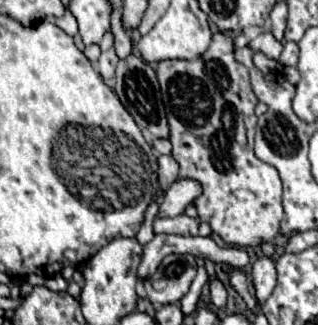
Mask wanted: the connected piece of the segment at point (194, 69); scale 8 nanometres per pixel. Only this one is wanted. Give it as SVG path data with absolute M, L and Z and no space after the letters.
M227 32L213 34L211 46L207 48L207 56L211 56L211 58L207 58L207 66L205 66L205 58L197 58L197 60L163 60L157 66L157 76L159 76L159 84L161 84L161 96L163 96L163 104L165 104L165 112L167 112L167 120L169 120L169 140L171 140L171 146L173 146L173 158L179 162L179 178L195 178L203 186L203 194L195 200L199 220L207 222L211 226L211 230L215 234L219 234L227 246L257 248L263 242L271 242L279 234L279 222L281 222L281 216L283 216L281 178L279 178L279 174L277 174L277 170L273 166L261 162L247 148L247 136L245 136L245 126L243 126L243 110L241 110L241 96L239 96L243 82L247 84L247 68L233 58L233 38Z

